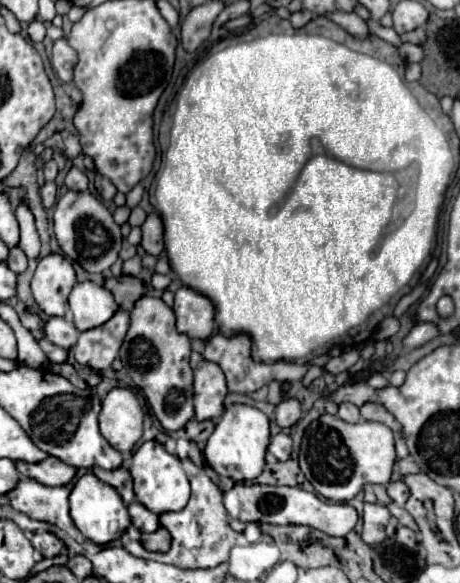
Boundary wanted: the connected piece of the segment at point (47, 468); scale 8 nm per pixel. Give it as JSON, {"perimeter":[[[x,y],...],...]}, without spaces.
{"perimeter":[[[49,456],[37,464],[17,462],[17,470],[23,478],[33,478],[33,480],[39,480],[41,484],[51,484],[51,486],[69,484],[77,474],[77,468],[63,464],[63,460],[59,460],[55,456]]]}

